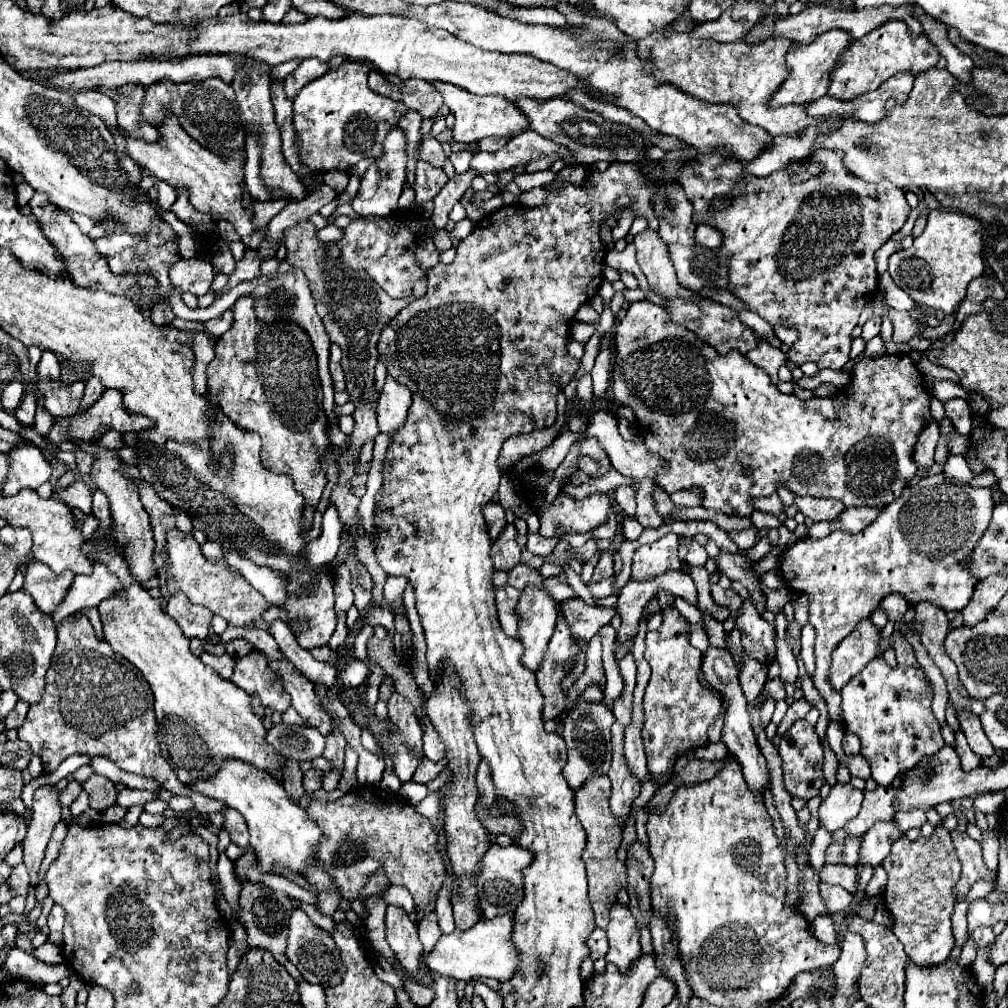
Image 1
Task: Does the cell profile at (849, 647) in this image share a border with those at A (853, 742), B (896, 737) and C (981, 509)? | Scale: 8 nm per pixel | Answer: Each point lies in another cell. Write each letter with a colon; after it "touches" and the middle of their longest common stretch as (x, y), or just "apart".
A: apart
B: touches (857, 673)
C: touches (834, 649)

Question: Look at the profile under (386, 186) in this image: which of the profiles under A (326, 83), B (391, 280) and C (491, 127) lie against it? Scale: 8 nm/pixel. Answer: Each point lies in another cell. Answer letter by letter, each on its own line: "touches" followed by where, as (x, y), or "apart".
A: touches (383, 143)
B: touches (369, 216)
C: apart

